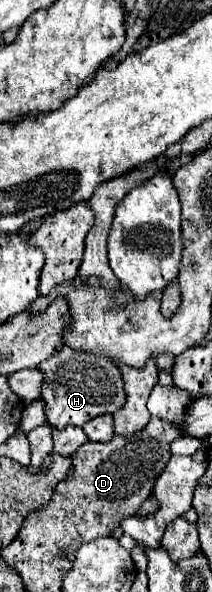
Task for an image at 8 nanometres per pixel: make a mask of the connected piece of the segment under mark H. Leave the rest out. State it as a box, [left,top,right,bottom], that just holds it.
[38,346,126,428]

